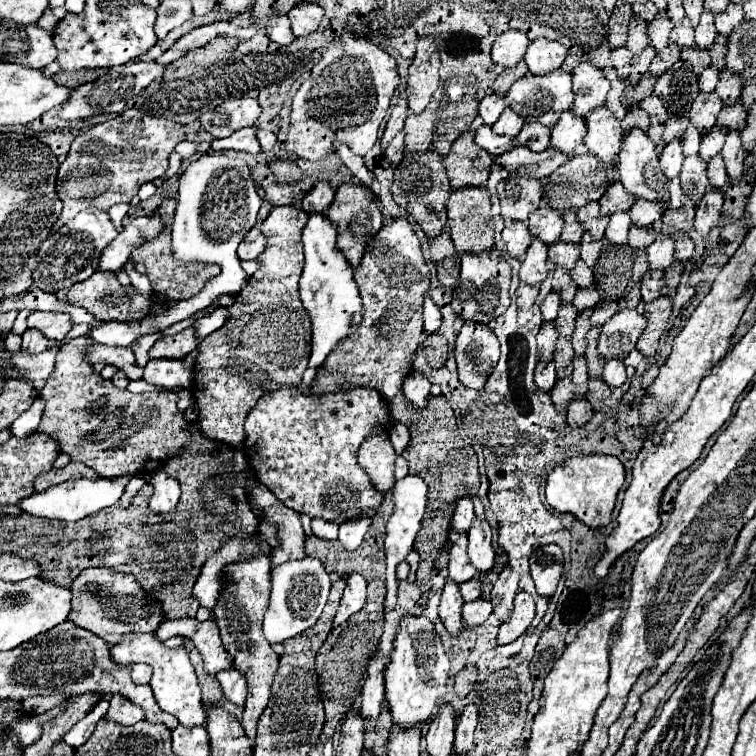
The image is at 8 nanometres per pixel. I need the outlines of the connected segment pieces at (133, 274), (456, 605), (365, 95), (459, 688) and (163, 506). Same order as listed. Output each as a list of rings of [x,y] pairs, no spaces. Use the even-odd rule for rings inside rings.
[[[129,258],[126,262],[126,273],[130,277],[132,286],[137,290],[140,294],[147,294],[152,291],[151,283],[146,275],[139,274],[134,269],[134,263]],[[145,276],[145,280],[144,280]]]
[[[447,582],[443,588],[441,604],[439,604],[439,618],[453,638],[461,636],[465,628],[461,618],[461,606],[463,606],[463,598],[459,594],[459,586],[455,582]]]
[[[343,32],[323,48],[323,58],[313,66],[291,102],[291,126],[285,148],[303,162],[321,162],[335,154],[333,142],[345,142],[355,154],[365,156],[377,142],[381,120],[399,86],[395,60],[379,46]]]
[[[465,666],[461,672],[457,672],[453,688],[455,688],[459,698],[465,698],[471,692],[475,678],[477,678],[477,668],[475,666]]]
[[[157,470],[157,472],[149,474],[149,476],[145,476],[145,480],[149,484],[153,484],[153,488],[155,488],[153,496],[149,498],[149,510],[155,512],[155,514],[171,512],[177,506],[179,496],[181,496],[179,482],[169,478],[163,470]]]

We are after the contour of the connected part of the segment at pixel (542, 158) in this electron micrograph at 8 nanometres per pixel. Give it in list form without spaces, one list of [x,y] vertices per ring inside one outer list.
[[[513,146],[513,150],[495,158],[495,162],[511,176],[537,178],[537,180],[553,174],[565,160],[569,158],[555,148],[547,148],[543,152],[531,152],[525,146]]]

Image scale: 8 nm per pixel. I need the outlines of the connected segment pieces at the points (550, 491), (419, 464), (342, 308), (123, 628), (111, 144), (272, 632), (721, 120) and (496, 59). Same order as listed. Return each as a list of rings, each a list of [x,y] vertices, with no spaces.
[[[581,454],[581,456],[573,456],[569,460],[565,460],[563,466],[557,466],[547,480],[547,502],[553,510],[557,512],[567,512],[573,514],[579,522],[587,524],[589,528],[601,528],[607,526],[611,522],[611,512],[617,500],[617,492],[625,482],[625,470],[623,464],[619,462],[619,458],[615,456],[607,456],[607,454]]]
[[[403,390],[389,402],[389,410],[395,420],[405,424],[411,432],[409,446],[403,452],[403,458],[409,462],[409,474],[421,476],[429,486],[427,512],[423,516],[423,526],[415,538],[415,550],[419,552],[417,582],[427,584],[433,576],[433,566],[439,556],[439,550],[445,546],[449,536],[449,522],[455,512],[457,500],[473,490],[479,490],[479,466],[475,450],[459,436],[455,414],[445,396],[429,396],[425,408],[413,408]]]
[[[309,214],[309,220],[301,232],[305,268],[299,280],[299,294],[313,328],[309,368],[319,368],[341,338],[355,334],[361,322],[361,298],[353,280],[353,270],[345,262],[345,256],[335,248],[335,236],[335,226],[331,226],[331,222],[321,214]]]
[[[88,568],[83,570],[74,579],[70,590],[72,592],[72,600],[69,620],[75,622],[75,626],[81,626],[81,628],[97,634],[99,638],[107,640],[109,644],[117,642],[127,632],[153,634],[157,630],[157,626],[163,622],[163,610],[161,610],[161,606],[155,602],[155,608],[153,608],[151,598],[141,590],[141,586],[135,582],[135,578],[131,574],[119,574],[119,572],[109,570],[109,568]]]
[[[135,108],[79,134],[57,172],[57,194],[63,202],[57,222],[65,224],[89,206],[109,210],[115,204],[131,202],[141,184],[165,174],[167,158],[181,140],[185,140],[181,124],[153,118]]]
[[[307,556],[299,562],[293,560],[293,562],[285,562],[273,568],[271,570],[271,600],[269,600],[269,610],[265,612],[265,620],[263,620],[265,638],[271,644],[277,644],[315,626],[327,602],[329,588],[331,588],[329,574],[325,572],[321,560],[317,558]]]
[[[737,102],[737,104],[725,106],[725,108],[721,110],[721,114],[717,116],[717,124],[719,124],[719,126],[725,126],[729,132],[731,132],[731,130],[741,132],[741,130],[745,128],[745,118],[747,118],[747,112],[745,112],[745,108],[741,106],[741,102]]]
[[[507,30],[491,46],[491,60],[499,68],[513,68],[519,60],[523,60],[529,40],[523,32]]]

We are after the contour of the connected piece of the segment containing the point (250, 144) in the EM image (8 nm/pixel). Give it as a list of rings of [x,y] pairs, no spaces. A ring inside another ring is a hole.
[[[245,128],[245,130],[231,134],[229,138],[213,140],[211,150],[215,150],[215,152],[219,152],[219,150],[239,150],[239,152],[249,152],[249,154],[261,152],[259,142],[255,138],[255,128]]]

